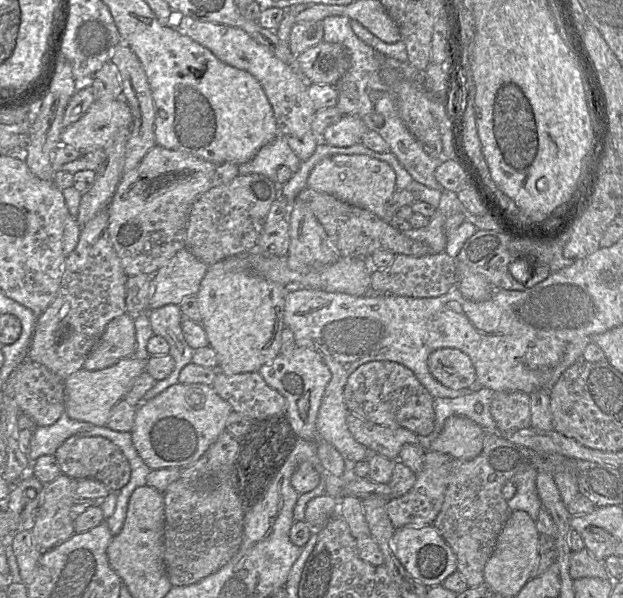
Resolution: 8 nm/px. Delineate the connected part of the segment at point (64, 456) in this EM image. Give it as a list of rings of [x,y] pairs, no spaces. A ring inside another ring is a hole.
[[[73,435],[57,449],[55,457],[62,473],[76,480],[94,479],[100,481],[111,491],[121,490],[131,477],[130,463],[121,449],[102,436]]]

